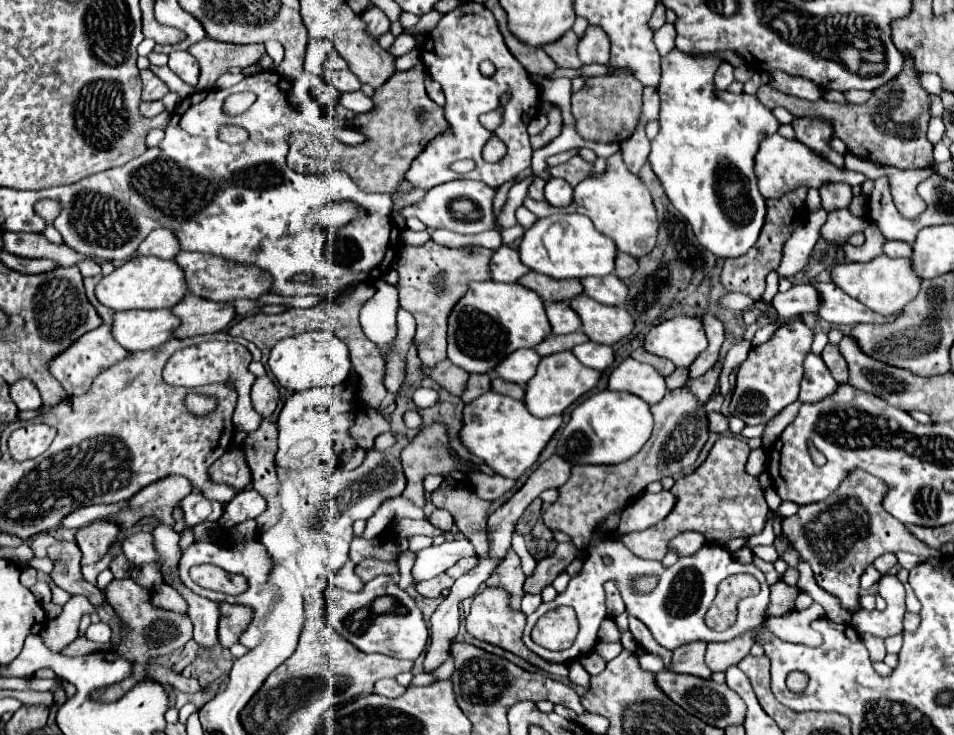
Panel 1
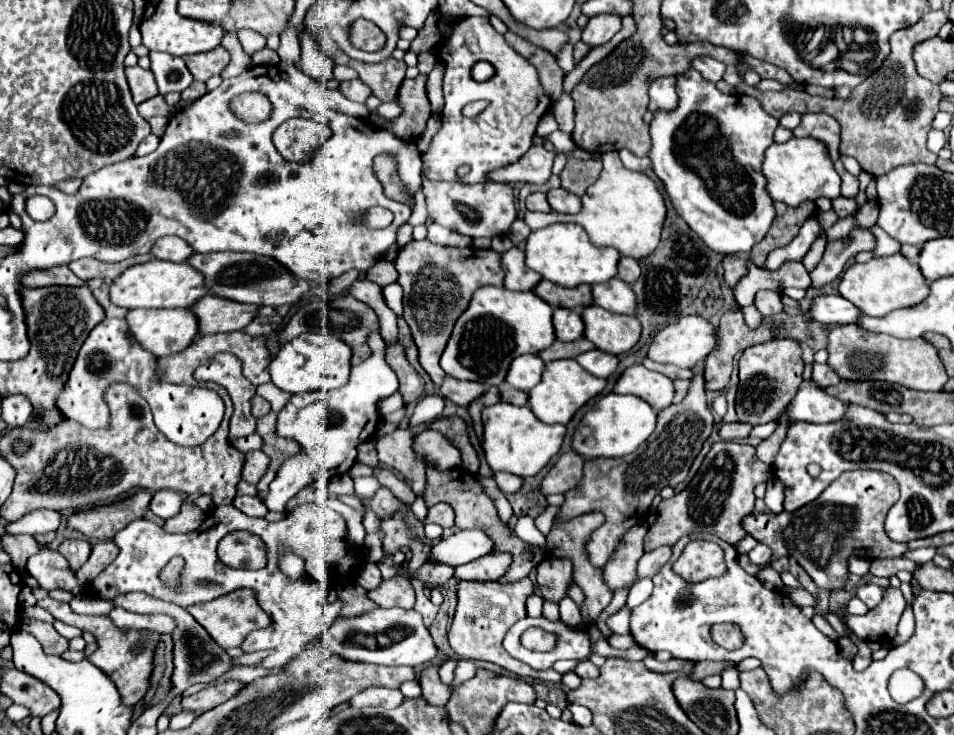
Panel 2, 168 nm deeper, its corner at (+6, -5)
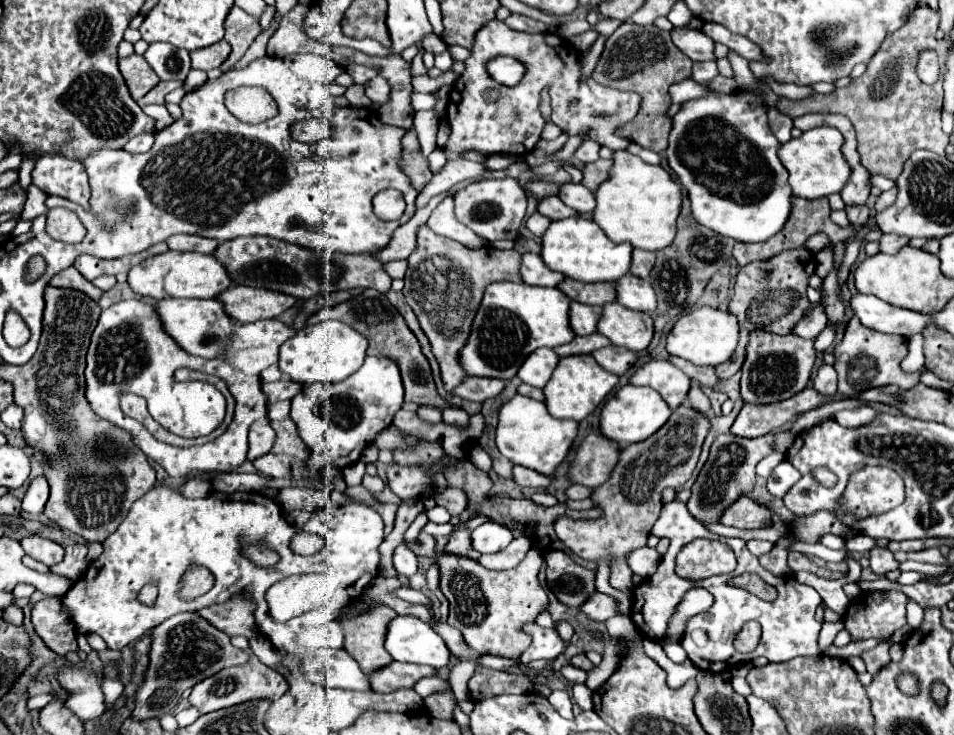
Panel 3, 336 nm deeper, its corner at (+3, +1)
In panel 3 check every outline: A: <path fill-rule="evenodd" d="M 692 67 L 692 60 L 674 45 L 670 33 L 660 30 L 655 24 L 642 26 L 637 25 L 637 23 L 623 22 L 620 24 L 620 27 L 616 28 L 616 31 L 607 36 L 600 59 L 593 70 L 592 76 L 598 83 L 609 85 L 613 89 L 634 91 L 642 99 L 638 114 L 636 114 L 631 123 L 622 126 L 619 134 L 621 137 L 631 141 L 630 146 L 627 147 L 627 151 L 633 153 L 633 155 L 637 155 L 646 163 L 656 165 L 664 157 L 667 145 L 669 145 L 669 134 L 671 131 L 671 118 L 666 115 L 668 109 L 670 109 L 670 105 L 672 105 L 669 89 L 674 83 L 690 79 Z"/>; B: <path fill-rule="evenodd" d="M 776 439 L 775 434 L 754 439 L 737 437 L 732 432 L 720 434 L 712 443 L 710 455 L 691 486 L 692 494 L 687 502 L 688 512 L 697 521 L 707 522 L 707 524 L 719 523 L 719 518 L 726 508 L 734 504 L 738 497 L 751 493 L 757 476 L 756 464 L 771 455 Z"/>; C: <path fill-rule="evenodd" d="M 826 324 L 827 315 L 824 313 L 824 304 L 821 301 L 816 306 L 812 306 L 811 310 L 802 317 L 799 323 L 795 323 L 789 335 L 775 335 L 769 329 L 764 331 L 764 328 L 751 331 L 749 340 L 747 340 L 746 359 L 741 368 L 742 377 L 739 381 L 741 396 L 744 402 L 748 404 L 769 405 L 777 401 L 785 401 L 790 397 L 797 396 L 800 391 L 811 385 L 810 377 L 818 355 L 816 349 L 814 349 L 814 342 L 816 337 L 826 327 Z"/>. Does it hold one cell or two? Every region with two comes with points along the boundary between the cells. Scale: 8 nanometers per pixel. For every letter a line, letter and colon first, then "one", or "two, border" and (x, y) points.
A: two, border (631, 142), (633, 141), (663, 155)
B: one
C: two, border (790, 332), (802, 338), (812, 338), (814, 340)

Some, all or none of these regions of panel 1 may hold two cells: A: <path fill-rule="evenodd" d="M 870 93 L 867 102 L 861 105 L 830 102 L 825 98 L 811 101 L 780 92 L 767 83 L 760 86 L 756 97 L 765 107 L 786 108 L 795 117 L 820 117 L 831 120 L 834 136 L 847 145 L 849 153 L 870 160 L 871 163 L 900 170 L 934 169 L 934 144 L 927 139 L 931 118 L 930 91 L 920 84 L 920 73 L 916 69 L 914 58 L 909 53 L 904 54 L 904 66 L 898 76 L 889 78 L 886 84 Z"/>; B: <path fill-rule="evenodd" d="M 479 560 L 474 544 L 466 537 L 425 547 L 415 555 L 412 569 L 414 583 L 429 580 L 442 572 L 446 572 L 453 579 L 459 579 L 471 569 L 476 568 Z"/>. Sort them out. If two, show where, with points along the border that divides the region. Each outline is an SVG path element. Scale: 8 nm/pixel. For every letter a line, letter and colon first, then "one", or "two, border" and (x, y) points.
A: one
B: two, border (475, 555), (465, 556), (457, 560), (445, 571)

